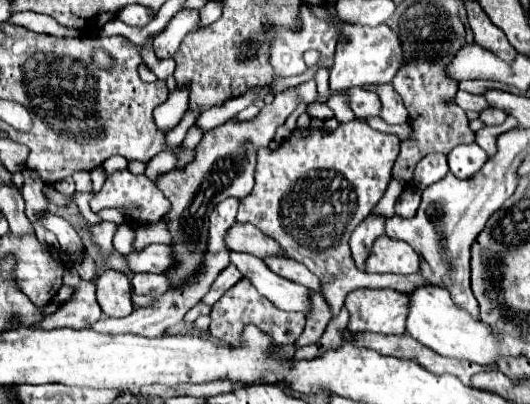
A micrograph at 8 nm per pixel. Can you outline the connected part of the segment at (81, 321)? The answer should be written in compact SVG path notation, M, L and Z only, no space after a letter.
M74 267L66 269L62 281L64 281L64 285L70 285L74 289L72 297L68 301L60 303L60 307L54 313L44 315L36 323L36 327L40 327L40 329L54 329L54 327L84 329L84 327L88 327L88 319L100 319L102 309L94 297L92 281L80 279L80 275Z

